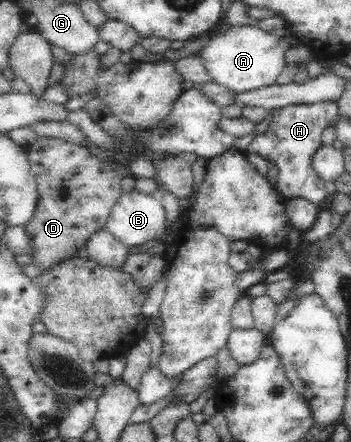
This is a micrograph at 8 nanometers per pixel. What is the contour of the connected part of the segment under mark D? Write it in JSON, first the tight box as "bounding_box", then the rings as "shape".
{"bounding_box":[23,136,123,272],"shape":[[[38,136],[35,143],[26,146],[25,153],[37,183],[38,199],[32,219],[23,228],[33,247],[31,263],[40,267],[40,271],[48,272],[58,263],[74,258],[76,251],[86,245],[92,233],[105,229],[110,212],[123,192],[120,187],[123,174],[110,168],[110,163],[101,161],[85,147],[60,138]]]}

